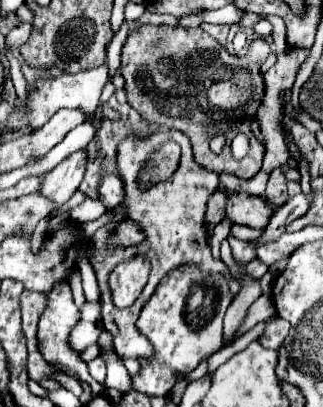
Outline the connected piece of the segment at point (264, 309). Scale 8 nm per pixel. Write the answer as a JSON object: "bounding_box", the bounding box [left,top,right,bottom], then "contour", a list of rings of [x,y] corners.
{"bounding_box":[233,296,276,341],"contour":[[[260,296],[260,298],[248,308],[246,318],[244,318],[244,326],[240,326],[240,328],[236,330],[233,341],[237,340],[244,332],[252,330],[258,322],[264,322],[264,320],[272,318],[274,314],[276,314],[276,310],[274,310],[272,298],[270,298],[270,296]]]}

